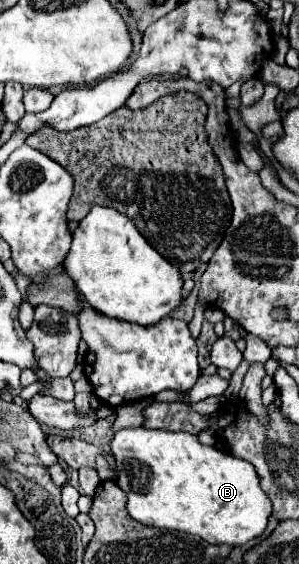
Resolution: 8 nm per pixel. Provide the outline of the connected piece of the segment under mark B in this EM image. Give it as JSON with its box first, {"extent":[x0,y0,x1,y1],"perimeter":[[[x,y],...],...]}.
{"extent":[112,429,272,545],"perimeter":[[[122,429],[114,435],[112,443],[116,483],[128,495],[128,513],[144,525],[166,527],[200,535],[210,545],[242,545],[258,537],[268,523],[272,503],[260,489],[260,479],[250,463],[224,453],[216,447],[202,445],[198,437],[190,433],[170,433],[162,429]]]}

